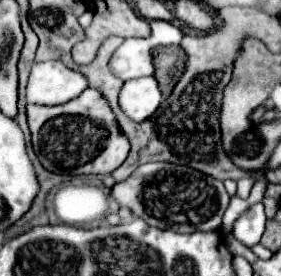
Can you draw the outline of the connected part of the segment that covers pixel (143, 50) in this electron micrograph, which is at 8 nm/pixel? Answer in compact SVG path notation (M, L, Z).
M164 27L164 29L154 29L154 33L146 39L126 39L116 53L110 59L110 69L114 75L120 79L138 79L146 75L154 75L154 65L152 65L152 47L170 43L168 37L176 37L178 29L176 27Z

